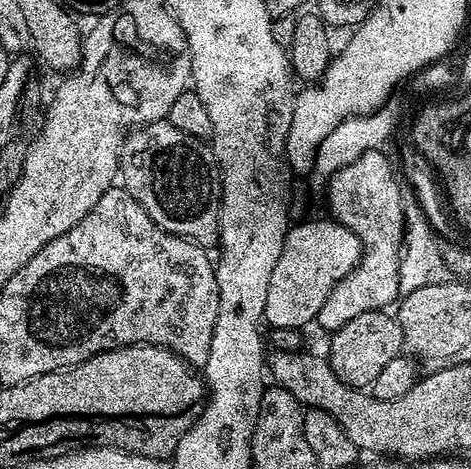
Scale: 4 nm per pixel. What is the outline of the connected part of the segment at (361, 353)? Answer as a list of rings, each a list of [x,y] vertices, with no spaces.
[[[387,310],[361,312],[361,316],[353,316],[349,324],[330,335],[331,347],[325,350],[327,362],[331,371],[346,386],[370,387],[377,376],[385,369],[389,360],[400,357],[403,350],[403,333],[399,327],[398,317],[392,316]]]

